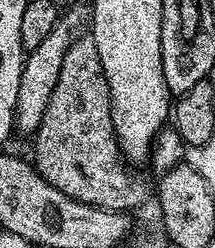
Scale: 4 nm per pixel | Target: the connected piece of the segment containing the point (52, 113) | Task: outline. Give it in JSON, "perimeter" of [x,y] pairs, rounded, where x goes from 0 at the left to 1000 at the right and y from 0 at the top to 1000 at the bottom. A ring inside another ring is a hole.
{"perimeter":[[[377,141],[330,173],[307,230],[293,234],[293,274],[274,286],[274,335],[256,335],[237,415],[219,415],[200,496],[181,496],[149,569],[144,649],[186,714],[256,758],[284,762],[293,786],[367,819],[437,827],[465,843],[637,851],[698,790],[702,746],[688,746],[647,702],[600,685],[614,677],[591,661],[544,573],[535,512],[516,480],[498,302],[479,302],[479,254],[460,254],[460,190],[442,190],[428,145]]]}

